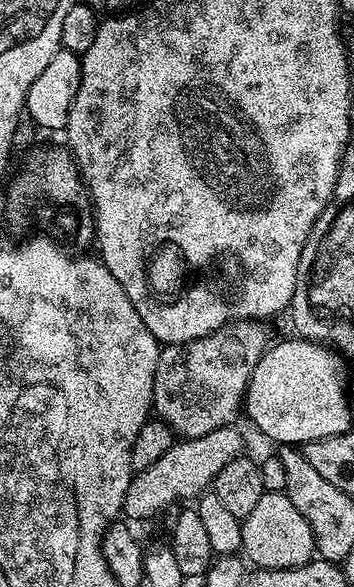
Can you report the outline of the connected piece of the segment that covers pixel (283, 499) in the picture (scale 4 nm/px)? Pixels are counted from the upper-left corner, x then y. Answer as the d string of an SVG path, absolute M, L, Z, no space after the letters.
M266 491L263 497L259 497L255 509L251 509L251 513L241 520L241 528L241 551L250 564L254 563L254 568L266 571L291 569L307 565L315 557L317 547L312 527L303 513L295 509L284 491Z

